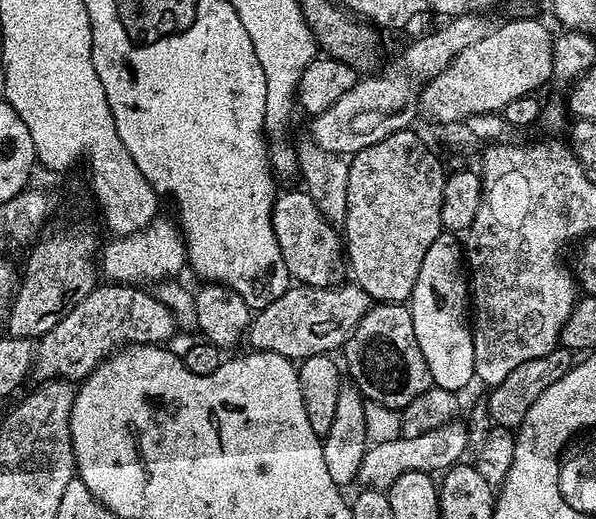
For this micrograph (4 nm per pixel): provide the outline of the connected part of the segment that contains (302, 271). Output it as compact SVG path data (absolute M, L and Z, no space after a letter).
M306 190L276 194L271 220L277 245L281 245L281 257L285 257L285 265L296 284L305 287L334 287L344 282L344 240L336 224L330 223L321 209L317 209L313 197L309 197Z

